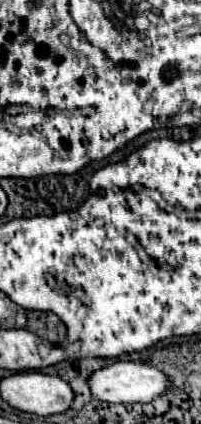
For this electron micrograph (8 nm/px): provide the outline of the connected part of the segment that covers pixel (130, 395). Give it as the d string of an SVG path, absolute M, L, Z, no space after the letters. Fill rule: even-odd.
M119 360L105 368L95 370L95 374L91 374L87 384L91 386L93 398L105 400L105 402L125 402L127 404L127 402L151 402L153 398L165 394L169 388L169 378L163 372L159 372L157 368L147 366L143 362Z

